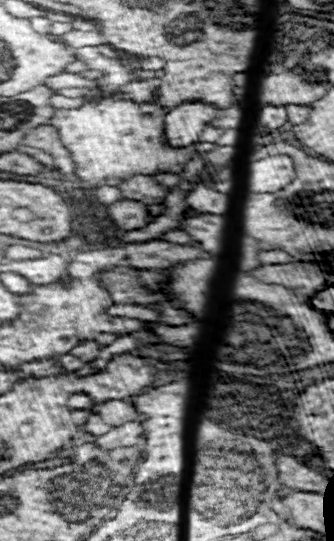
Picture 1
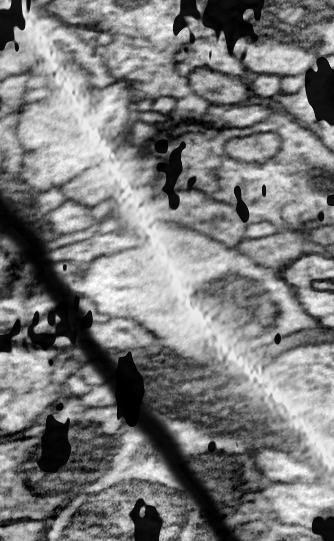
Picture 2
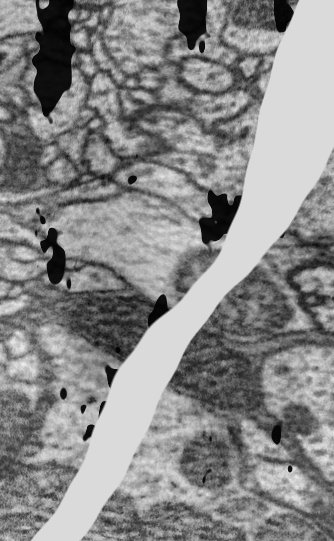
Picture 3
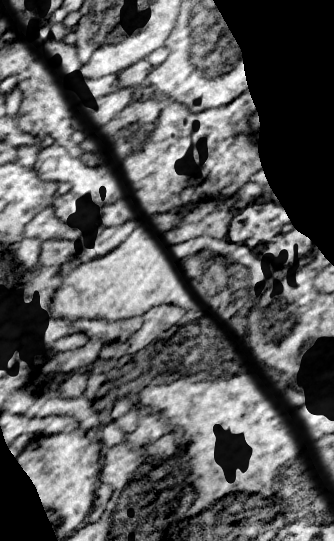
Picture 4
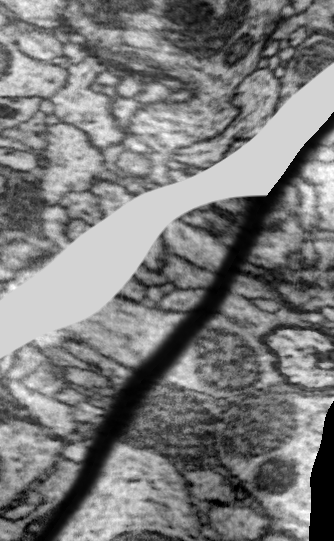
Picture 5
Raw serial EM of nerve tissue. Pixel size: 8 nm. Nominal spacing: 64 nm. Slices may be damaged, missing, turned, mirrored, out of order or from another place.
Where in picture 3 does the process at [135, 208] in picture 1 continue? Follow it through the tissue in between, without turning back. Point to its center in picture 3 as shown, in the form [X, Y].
[59, 170]

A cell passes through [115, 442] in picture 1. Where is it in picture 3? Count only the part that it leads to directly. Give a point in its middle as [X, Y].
[31, 368]

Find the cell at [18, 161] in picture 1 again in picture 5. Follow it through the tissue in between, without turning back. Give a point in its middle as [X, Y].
[18, 161]

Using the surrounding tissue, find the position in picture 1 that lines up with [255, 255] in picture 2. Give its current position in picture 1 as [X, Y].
[270, 279]

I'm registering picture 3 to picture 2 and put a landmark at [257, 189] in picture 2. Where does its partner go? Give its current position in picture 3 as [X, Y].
[235, 178]

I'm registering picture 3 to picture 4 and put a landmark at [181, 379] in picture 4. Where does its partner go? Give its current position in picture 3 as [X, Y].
[85, 340]

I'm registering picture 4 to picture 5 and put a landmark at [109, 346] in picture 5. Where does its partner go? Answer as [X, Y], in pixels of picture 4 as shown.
[74, 312]

